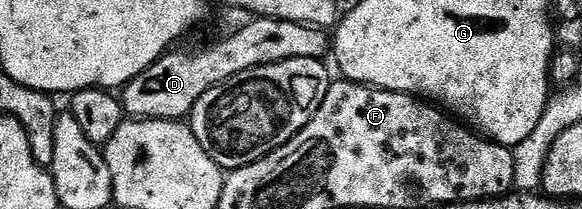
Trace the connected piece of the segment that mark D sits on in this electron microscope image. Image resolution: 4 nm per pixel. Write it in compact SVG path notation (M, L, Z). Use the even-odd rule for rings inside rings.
M260 17L248 18L248 23L240 31L211 43L208 47L199 47L196 51L179 51L172 49L163 55L143 75L138 75L134 81L122 88L121 98L123 110L132 119L174 119L183 121L191 114L191 110L217 85L237 77L237 73L245 73L249 69L257 69L265 65L280 63L286 59L323 59L329 51L329 35L326 30L297 24L293 21L267 19Z

